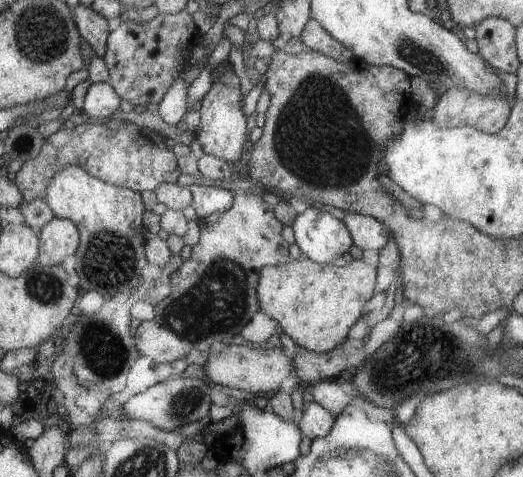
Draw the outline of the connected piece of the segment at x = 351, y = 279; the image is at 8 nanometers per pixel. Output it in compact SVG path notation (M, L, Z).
M373 255L359 260L352 259L343 266L337 266L335 263L320 264L307 258L263 266L259 272L256 289L259 310L274 319L282 329L281 332L286 333L298 347L315 353L329 351L348 337L350 327L362 315L362 309L373 295L375 271Z

